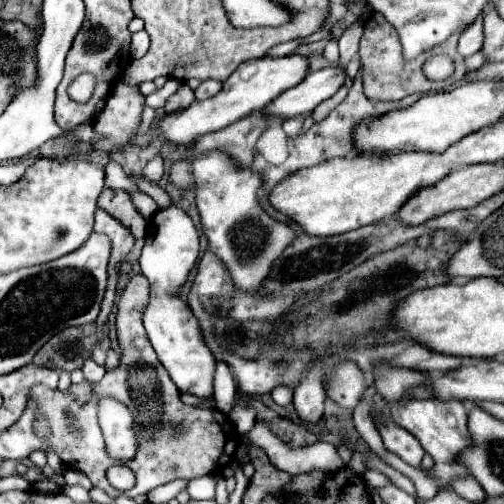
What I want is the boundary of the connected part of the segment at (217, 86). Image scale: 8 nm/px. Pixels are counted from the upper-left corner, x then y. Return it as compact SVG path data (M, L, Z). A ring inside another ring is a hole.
M207 79L203 81L197 89L195 89L195 99L207 99L207 97L213 97L215 93L221 91L221 83L219 81L213 81L213 79Z

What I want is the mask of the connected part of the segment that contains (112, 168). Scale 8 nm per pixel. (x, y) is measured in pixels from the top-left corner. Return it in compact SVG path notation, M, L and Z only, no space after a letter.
M109 161L106 166L105 186L117 187L117 189L123 189L123 191L133 191L133 189L137 189L137 185L123 173L123 169L121 169L115 161Z

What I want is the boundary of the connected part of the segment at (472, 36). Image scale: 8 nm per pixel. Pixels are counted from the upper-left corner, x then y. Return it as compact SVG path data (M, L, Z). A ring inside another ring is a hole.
M483 13L479 15L479 21L475 21L475 25L471 25L471 29L465 29L461 33L461 39L459 39L459 53L463 57L469 57L473 55L475 51L479 51L483 47Z

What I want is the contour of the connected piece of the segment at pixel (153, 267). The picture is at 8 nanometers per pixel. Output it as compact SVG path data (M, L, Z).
M171 205L159 209L147 225L147 237L141 251L141 273L149 279L149 305L143 315L143 325L147 329L149 341L167 369L171 381L181 393L191 393L195 397L213 397L213 377L215 377L215 357L203 343L203 335L197 319L189 307L175 295L179 287L187 281L199 255L199 233L191 217L179 207Z

